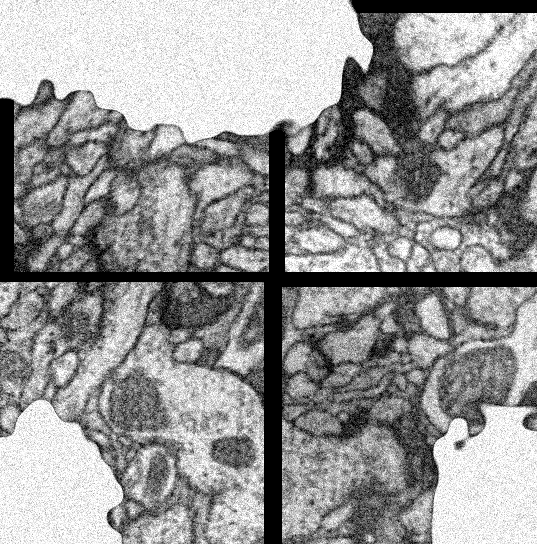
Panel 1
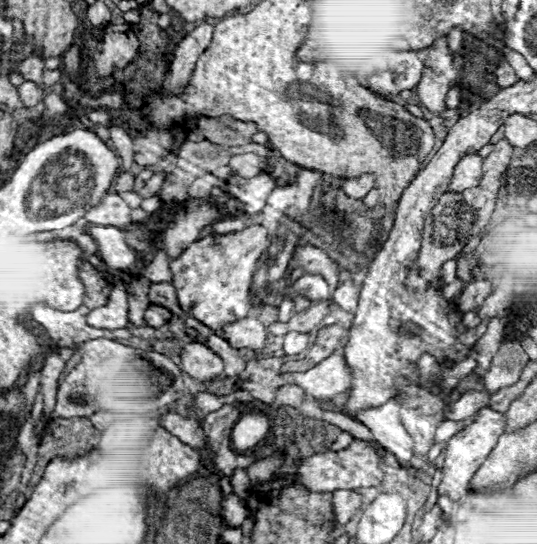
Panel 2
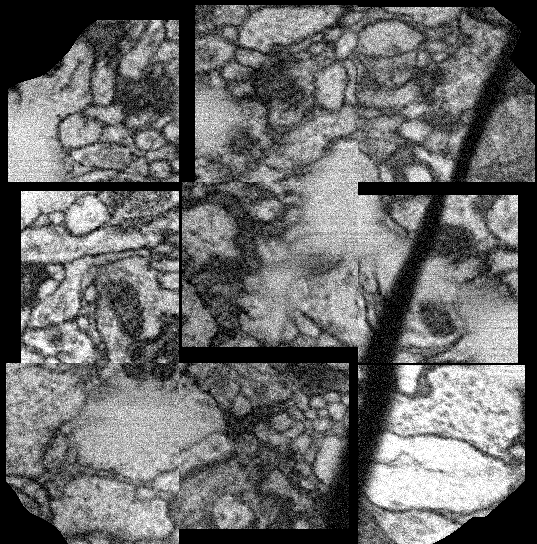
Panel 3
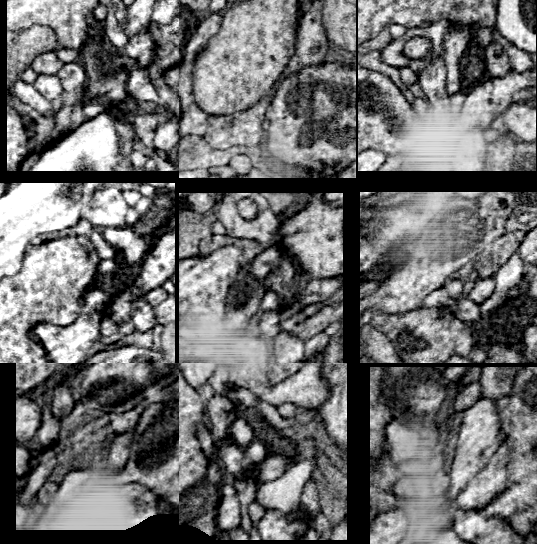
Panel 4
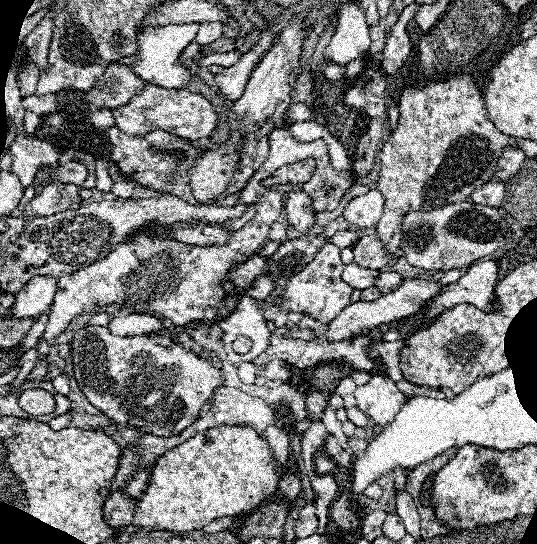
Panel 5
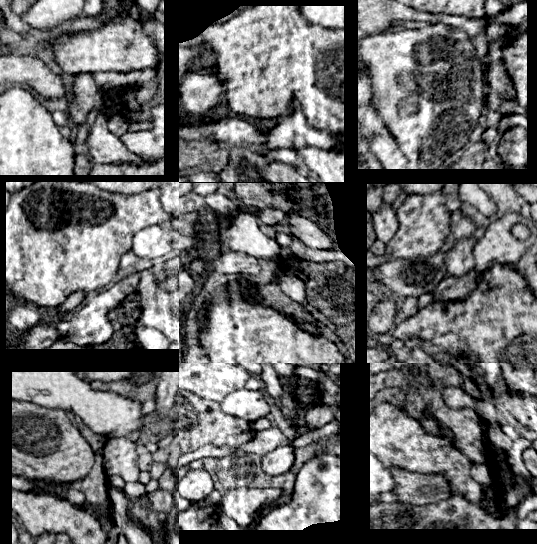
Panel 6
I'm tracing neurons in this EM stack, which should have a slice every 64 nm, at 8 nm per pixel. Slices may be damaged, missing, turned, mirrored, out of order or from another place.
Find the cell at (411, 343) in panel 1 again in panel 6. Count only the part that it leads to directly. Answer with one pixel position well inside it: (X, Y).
(119, 456)

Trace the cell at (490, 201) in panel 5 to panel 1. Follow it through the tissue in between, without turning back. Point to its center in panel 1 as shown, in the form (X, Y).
(449, 137)

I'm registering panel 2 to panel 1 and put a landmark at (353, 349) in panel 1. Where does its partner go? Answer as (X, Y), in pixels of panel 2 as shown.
(195, 207)

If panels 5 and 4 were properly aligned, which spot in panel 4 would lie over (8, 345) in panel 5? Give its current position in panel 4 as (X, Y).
(474, 94)

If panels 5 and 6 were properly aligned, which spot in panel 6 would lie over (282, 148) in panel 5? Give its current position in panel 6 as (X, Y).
(178, 341)

